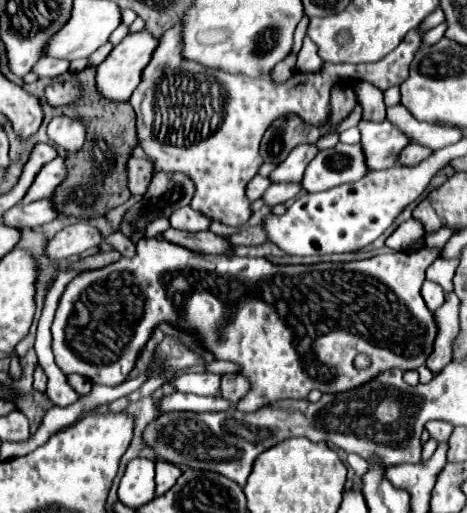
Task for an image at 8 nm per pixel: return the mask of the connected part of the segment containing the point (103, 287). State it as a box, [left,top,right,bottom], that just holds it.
[52,237,442,413]

